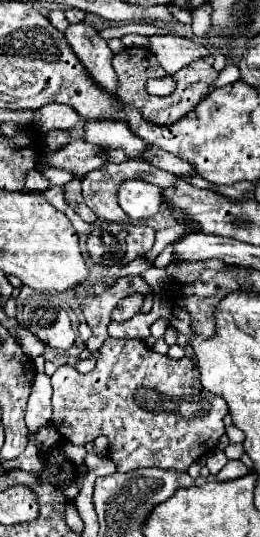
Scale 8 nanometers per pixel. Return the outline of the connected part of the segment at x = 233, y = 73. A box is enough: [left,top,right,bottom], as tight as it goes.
[212,60,240,88]

